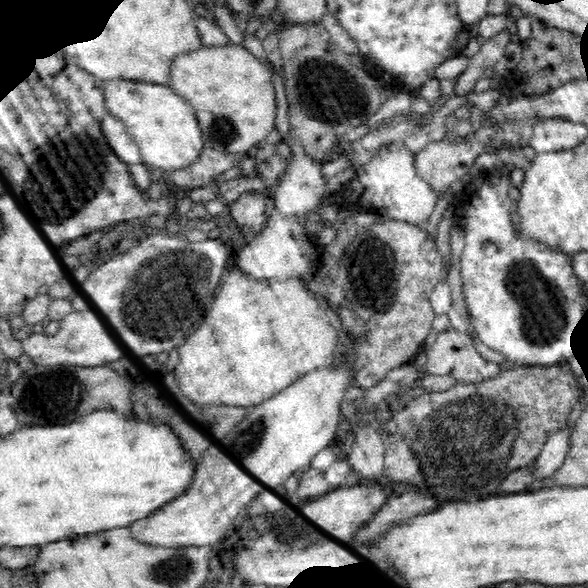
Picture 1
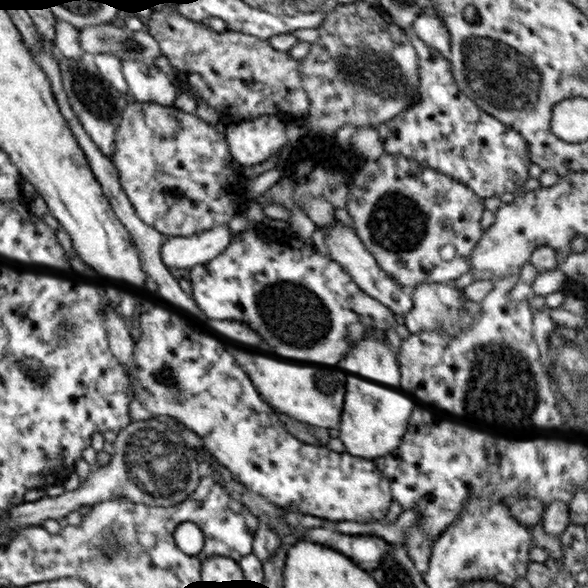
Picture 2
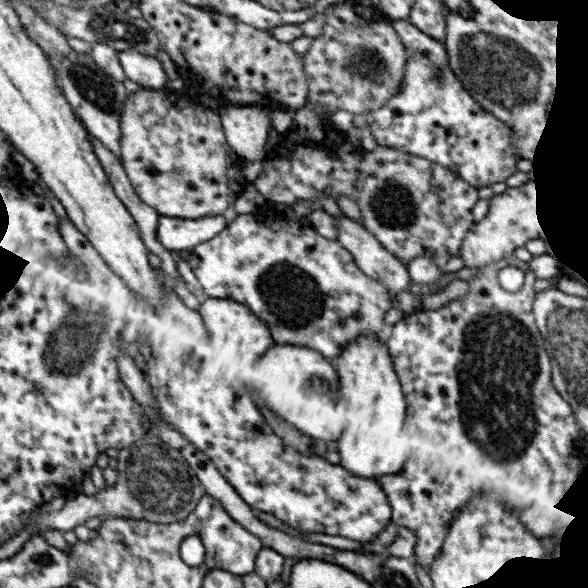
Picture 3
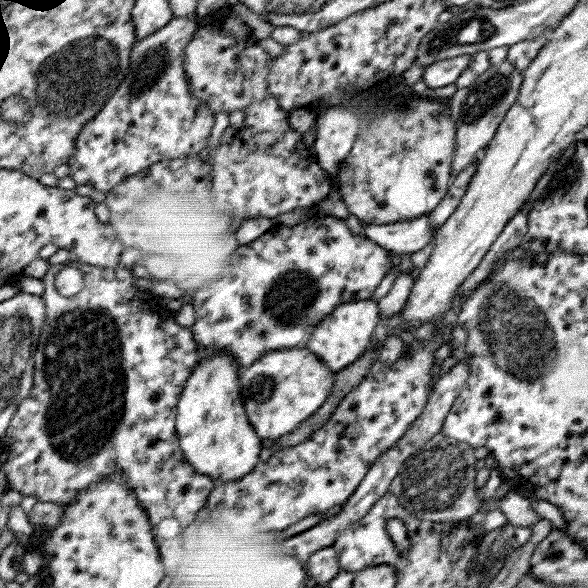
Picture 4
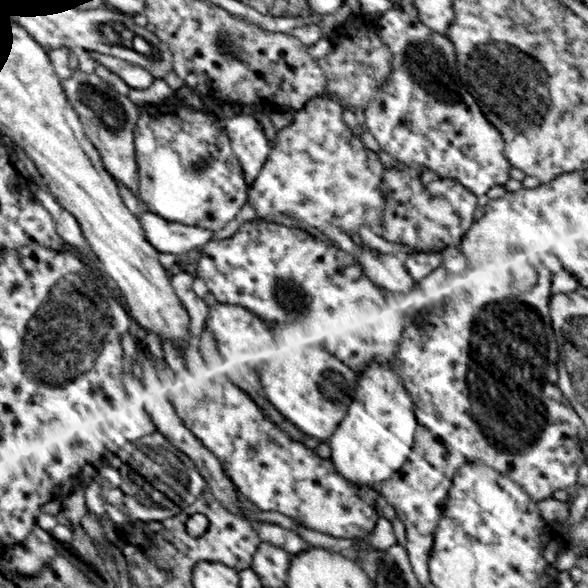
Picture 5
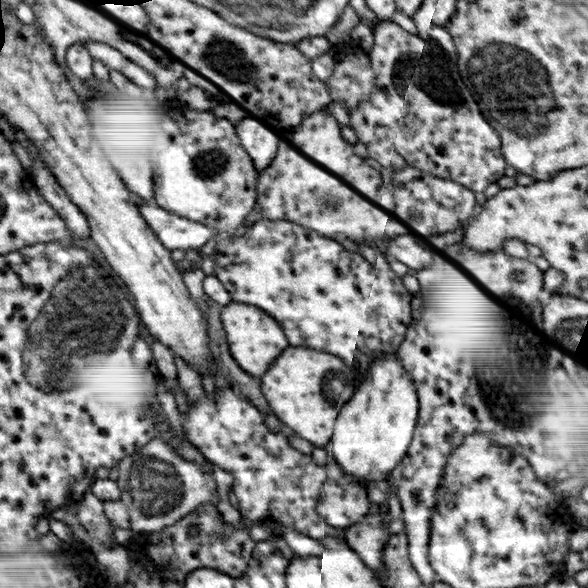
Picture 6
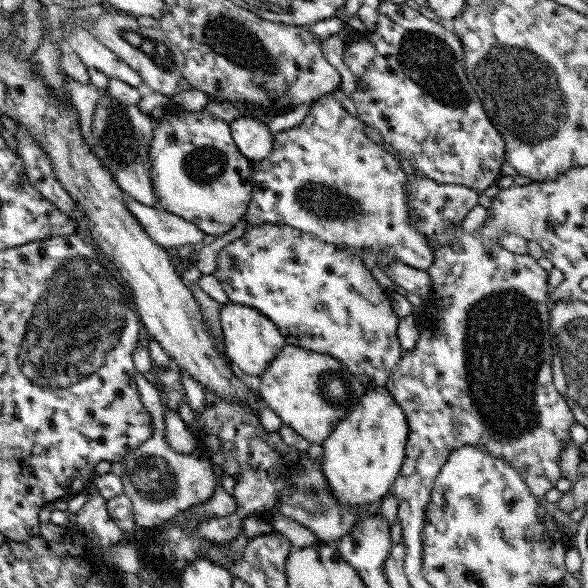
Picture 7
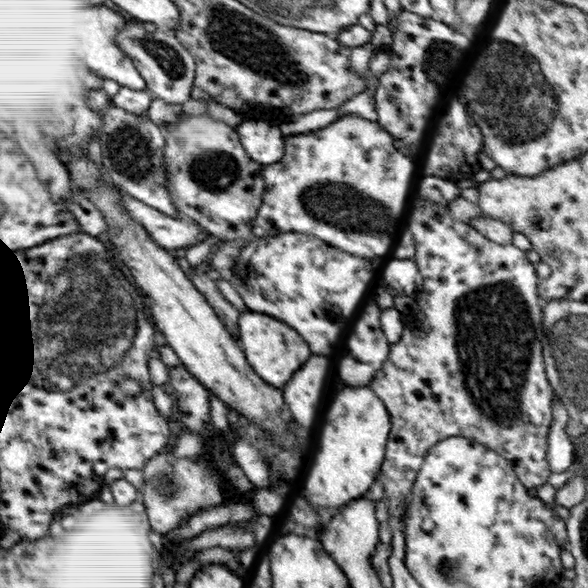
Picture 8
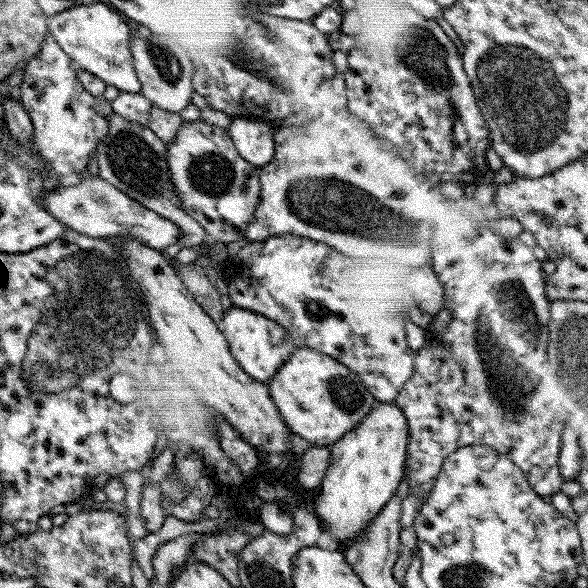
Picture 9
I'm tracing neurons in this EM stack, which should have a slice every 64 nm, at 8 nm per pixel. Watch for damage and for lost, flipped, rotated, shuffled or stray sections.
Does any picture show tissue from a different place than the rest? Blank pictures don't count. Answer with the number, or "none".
1

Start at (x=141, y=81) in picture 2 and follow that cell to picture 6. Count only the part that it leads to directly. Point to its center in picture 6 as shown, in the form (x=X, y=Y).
(x=115, y=61)

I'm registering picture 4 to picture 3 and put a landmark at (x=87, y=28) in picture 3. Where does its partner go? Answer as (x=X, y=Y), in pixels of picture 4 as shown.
(x=494, y=31)

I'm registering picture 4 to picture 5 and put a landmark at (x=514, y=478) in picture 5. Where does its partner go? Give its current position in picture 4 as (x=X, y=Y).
(x=78, y=480)

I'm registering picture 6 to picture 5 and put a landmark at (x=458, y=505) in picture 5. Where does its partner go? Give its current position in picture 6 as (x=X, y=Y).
(x=460, y=490)

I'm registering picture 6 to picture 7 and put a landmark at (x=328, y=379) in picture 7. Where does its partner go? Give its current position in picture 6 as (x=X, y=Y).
(x=334, y=378)

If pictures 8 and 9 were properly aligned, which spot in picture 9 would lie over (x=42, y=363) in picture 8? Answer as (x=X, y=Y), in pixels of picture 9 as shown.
(x=43, y=366)

